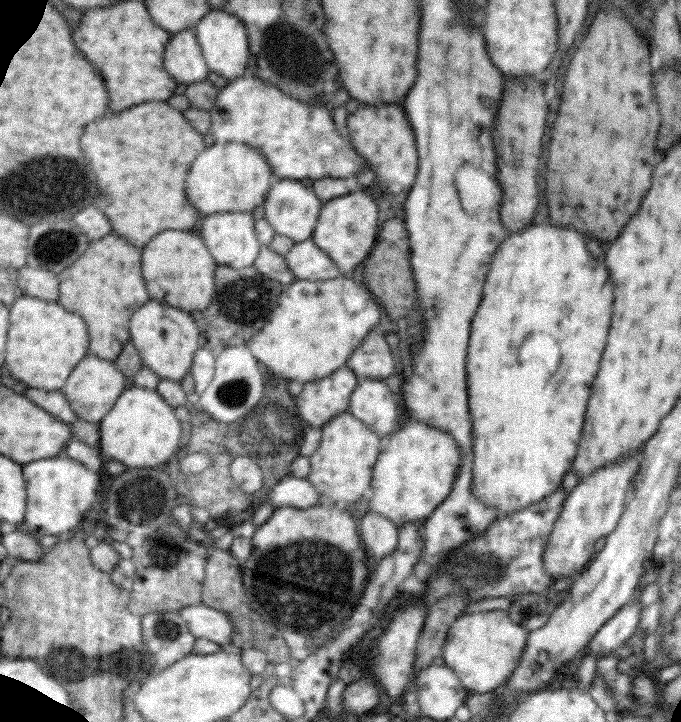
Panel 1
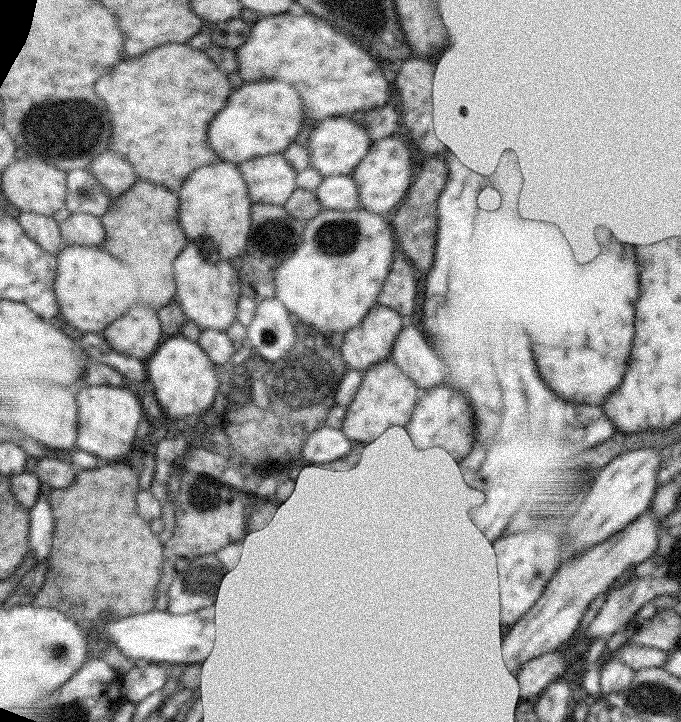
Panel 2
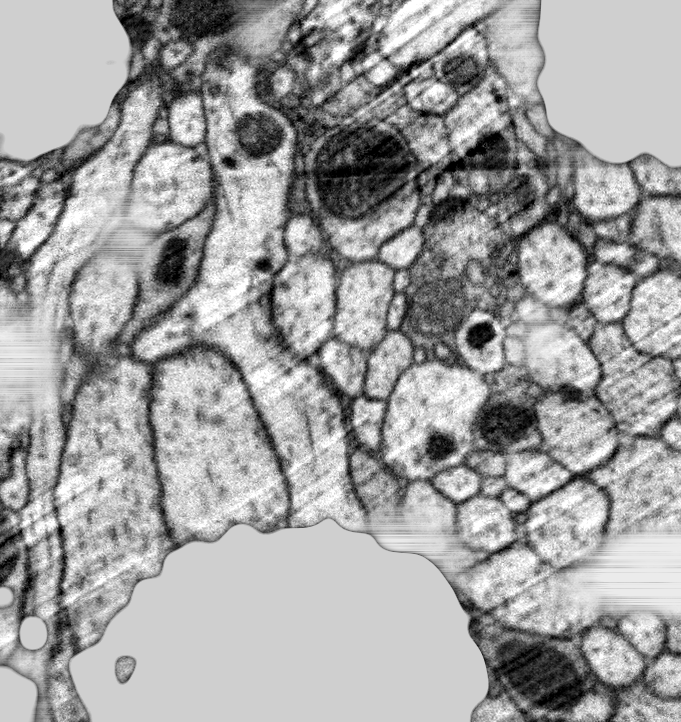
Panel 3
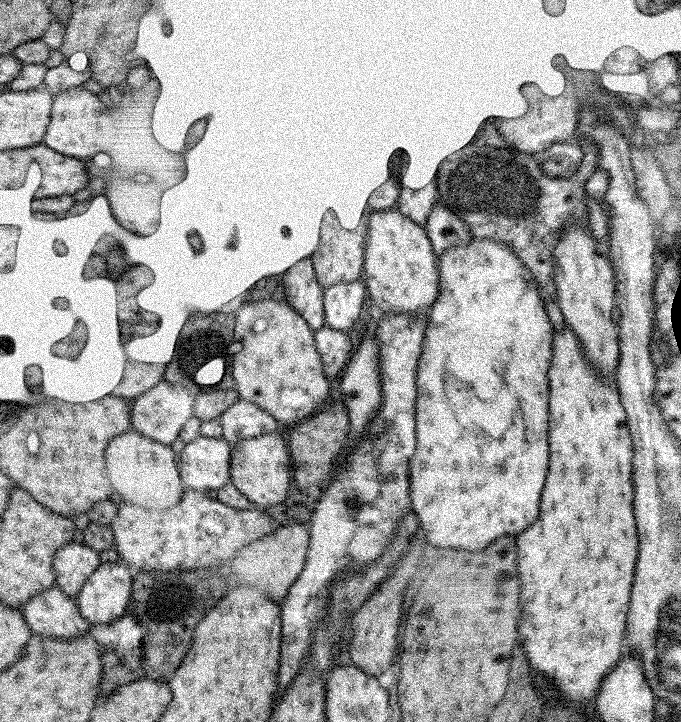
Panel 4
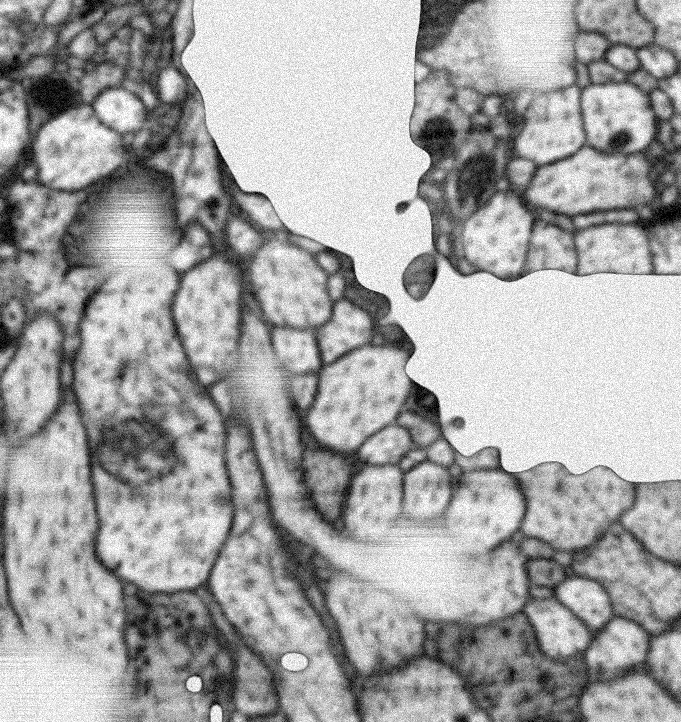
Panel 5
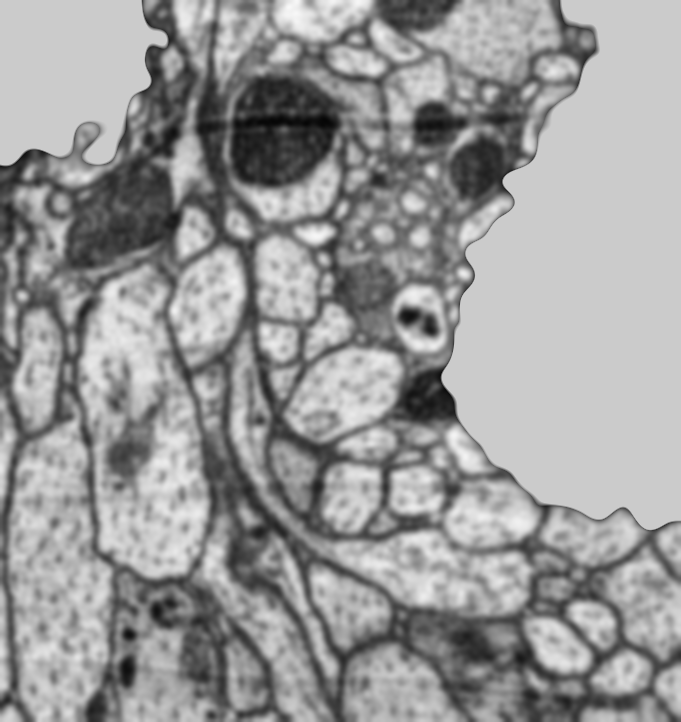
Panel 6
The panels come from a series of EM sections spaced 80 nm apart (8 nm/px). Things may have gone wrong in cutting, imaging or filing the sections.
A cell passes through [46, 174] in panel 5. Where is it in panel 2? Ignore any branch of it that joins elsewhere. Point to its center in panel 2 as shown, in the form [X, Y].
[512, 574]

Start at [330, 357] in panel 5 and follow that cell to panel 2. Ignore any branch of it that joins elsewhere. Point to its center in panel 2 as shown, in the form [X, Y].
[361, 347]

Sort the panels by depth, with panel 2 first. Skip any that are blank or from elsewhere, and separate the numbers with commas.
2, 3, 1, 4, 6, 5

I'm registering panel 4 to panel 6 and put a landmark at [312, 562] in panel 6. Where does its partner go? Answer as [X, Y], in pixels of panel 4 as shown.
[300, 532]

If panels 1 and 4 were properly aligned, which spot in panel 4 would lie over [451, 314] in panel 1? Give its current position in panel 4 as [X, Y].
[392, 418]

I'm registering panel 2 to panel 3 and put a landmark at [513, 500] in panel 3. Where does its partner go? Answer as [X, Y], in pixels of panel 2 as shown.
[301, 158]

